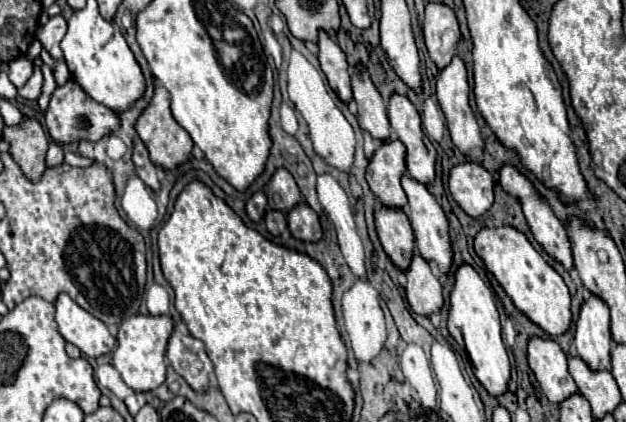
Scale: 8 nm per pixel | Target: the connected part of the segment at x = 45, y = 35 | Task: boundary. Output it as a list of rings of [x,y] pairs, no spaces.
[[[53,16],[45,26],[41,26],[37,30],[37,38],[41,40],[41,44],[45,46],[45,50],[55,58],[55,60],[63,60],[63,52],[59,48],[63,36],[67,32],[67,22],[63,16]]]

